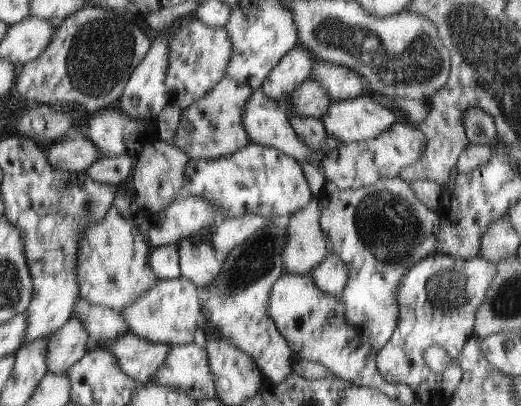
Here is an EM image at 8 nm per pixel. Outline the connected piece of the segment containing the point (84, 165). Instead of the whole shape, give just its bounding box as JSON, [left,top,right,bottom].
[46,139,102,172]

